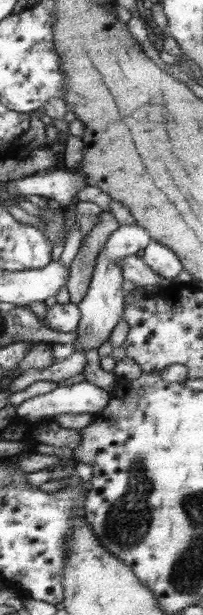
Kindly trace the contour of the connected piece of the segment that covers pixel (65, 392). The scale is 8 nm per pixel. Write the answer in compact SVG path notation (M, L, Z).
M88 381L71 386L59 384L53 392L25 400L17 408L17 416L35 425L59 414L91 414L95 416L108 406L111 392L105 392Z

